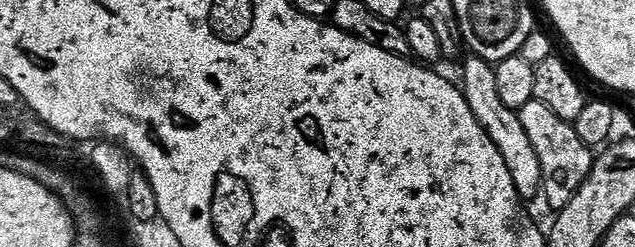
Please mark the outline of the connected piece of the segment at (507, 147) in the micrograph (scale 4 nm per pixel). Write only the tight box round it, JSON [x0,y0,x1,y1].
[461,55,543,201]

